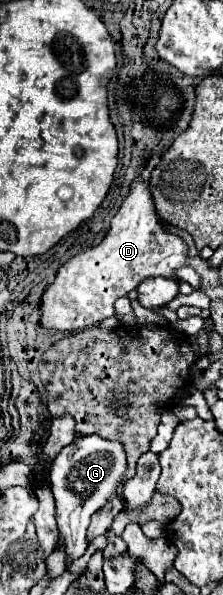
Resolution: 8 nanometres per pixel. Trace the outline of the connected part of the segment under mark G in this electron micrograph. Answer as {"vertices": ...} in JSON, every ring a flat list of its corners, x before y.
{"vertices":[[87,436,85,440,71,442,63,448,49,470,49,484,55,496,59,544,67,544,67,562,85,554,87,528,91,516,101,510,123,488,123,476,127,472,127,454,123,442,105,440,101,436]]}

